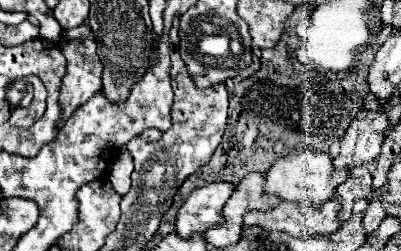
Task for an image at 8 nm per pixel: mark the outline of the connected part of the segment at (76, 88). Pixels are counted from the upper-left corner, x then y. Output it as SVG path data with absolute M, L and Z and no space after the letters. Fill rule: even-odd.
M92 37L58 43L60 53L66 57L66 75L60 85L62 123L80 103L86 103L96 91L102 89L102 65L96 55L96 41Z

